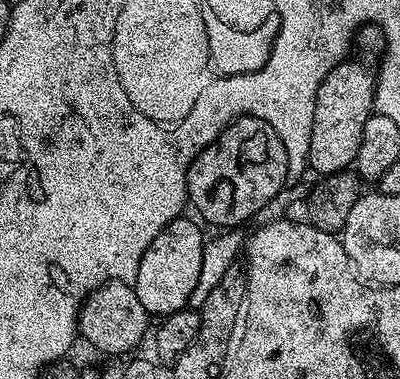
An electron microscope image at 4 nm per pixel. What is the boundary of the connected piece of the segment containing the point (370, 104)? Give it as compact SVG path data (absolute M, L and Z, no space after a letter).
M348 58L342 60L330 74L323 79L321 86L315 95L315 109L313 110L313 130L309 138L309 154L307 162L310 171L317 173L320 177L333 175L350 169L358 158L358 148L361 146L362 134L365 122L372 116L375 106L375 89L377 87L377 72L363 60Z

